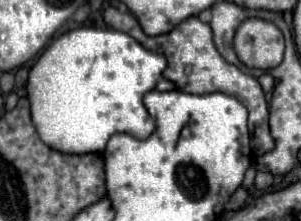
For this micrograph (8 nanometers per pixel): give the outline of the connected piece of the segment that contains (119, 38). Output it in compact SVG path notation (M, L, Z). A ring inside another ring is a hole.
M75 28L59 36L29 72L27 98L41 140L57 152L103 152L115 132L149 138L155 120L143 106L143 94L155 88L167 60L145 50L135 38L113 28Z

